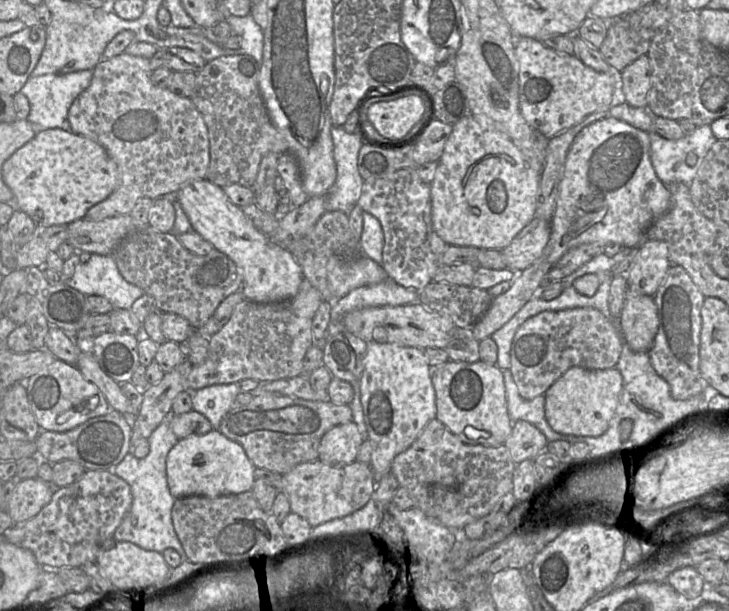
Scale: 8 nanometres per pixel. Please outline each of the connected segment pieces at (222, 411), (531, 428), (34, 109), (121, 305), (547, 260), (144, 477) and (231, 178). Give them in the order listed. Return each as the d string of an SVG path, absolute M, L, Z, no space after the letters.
M238 383L217 384L192 392L192 410L205 416L214 430L230 411L240 393Z
M518 420L512 424L512 433L504 445L517 465L524 460L533 460L546 449L547 443L546 436L538 428L527 421Z
M82 70L67 74L46 74L28 78L20 92L24 94L30 104L27 120L44 129L60 128L71 131L68 121L68 111L73 101L91 83L93 70Z
M91 254L86 263L80 263L73 276L67 279L64 284L81 292L83 295L98 295L105 297L114 309L129 310L136 299L144 292L141 288L127 282L119 273L113 255Z
M613 117L595 121L585 127L574 139L566 156L556 208L551 220L551 233L543 253L531 266L517 273L506 292L492 299L487 311L472 326L474 338L480 342L491 337L495 331L512 319L529 300L539 293L544 276L571 248L589 243L600 247L612 243L617 243L622 248L639 247L645 239L648 228L667 211L670 198L669 186L659 180L651 162L649 133Z
M165 420L151 433L147 440L149 453L146 457L137 459L128 453L112 471L128 483L132 495L131 507L116 528L113 538L117 541L131 542L145 550L159 553L172 548L179 553L182 562L184 562L187 561L187 556L175 533L171 517L172 507L176 499L169 491L166 474L167 455L179 439L171 430L168 420Z
M250 55L221 56L206 62L196 74L190 100L201 113L208 129L209 167L205 179L219 187L239 184L251 188L256 181L261 159L269 152L281 155L288 152L288 146L281 133L272 124L259 88L260 64Z

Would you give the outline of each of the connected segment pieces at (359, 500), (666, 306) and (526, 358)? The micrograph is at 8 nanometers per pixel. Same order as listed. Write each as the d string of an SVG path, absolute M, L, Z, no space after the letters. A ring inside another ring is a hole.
M319 459L300 463L283 475L283 491L289 499L291 512L307 520L311 527L342 518L359 510L373 497L376 476L370 464L352 462L331 466Z
M671 265L653 296L657 307L659 327L648 354L655 371L665 379L674 399L684 400L698 395L706 388L700 364L701 307L705 296L679 265Z
M590 307L543 311L517 329L510 350L510 370L519 394L525 400L544 395L570 367L614 368L622 351L623 335L597 309Z

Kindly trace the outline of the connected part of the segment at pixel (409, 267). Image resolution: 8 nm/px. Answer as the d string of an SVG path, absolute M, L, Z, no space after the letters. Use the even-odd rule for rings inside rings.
M403 168L383 178L365 180L357 205L362 211L376 217L381 224L384 234L381 266L388 277L407 289L422 290L442 266L441 257L449 246L432 228L430 184L421 181L416 168Z

